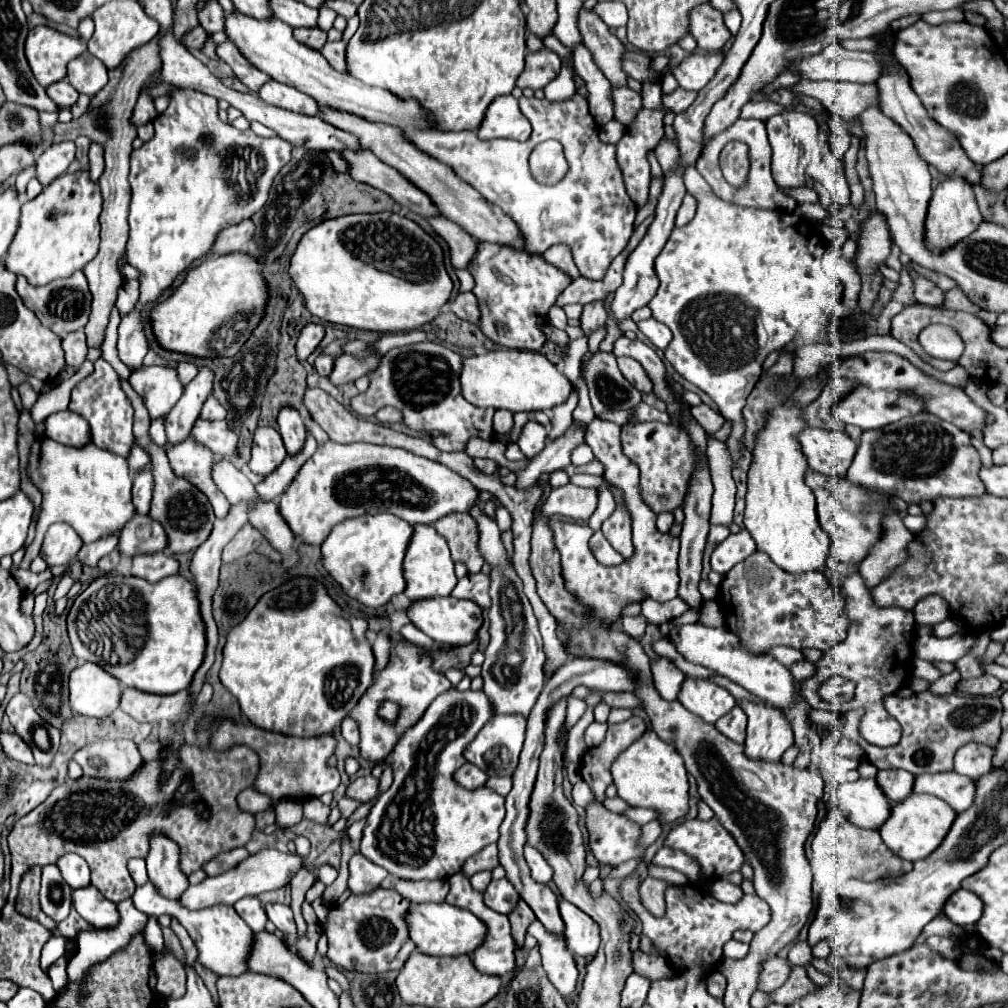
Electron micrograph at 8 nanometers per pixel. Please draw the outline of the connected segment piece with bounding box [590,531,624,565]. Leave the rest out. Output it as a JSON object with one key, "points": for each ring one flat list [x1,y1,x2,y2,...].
{"points":[[596,531,590,539,590,549,594,553,594,557,604,563,604,565,618,565,624,561,624,557,606,541,606,537,602,535,602,531]]}

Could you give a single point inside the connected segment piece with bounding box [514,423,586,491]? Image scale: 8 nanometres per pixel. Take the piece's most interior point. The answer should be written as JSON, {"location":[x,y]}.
{"location":[556,455]}

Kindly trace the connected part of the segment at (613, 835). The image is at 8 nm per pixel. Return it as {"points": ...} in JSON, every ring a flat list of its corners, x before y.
{"points":[[600,803,586,807,584,825,588,829,588,843,600,863,612,867,642,857,644,849,638,845,640,825,624,815,606,811]]}

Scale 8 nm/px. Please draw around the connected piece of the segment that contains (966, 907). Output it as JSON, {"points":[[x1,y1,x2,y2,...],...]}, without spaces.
{"points":[[958,889,944,905,944,915,956,925,976,925,982,917,982,899,966,889]]}

